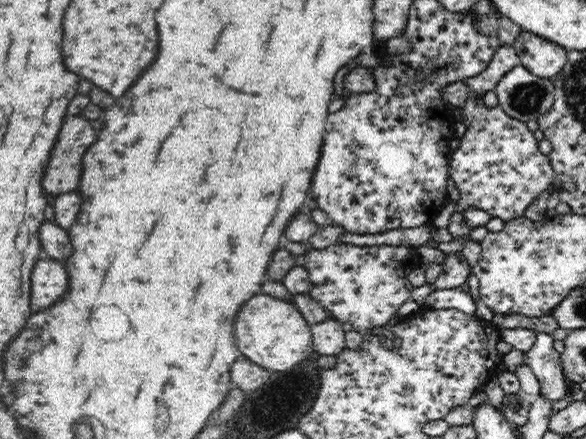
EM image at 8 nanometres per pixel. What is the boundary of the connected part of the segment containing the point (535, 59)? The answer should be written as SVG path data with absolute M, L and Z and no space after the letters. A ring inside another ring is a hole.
M523 30L516 41L513 48L521 65L535 76L553 79L567 63L568 52L565 49L536 34Z

